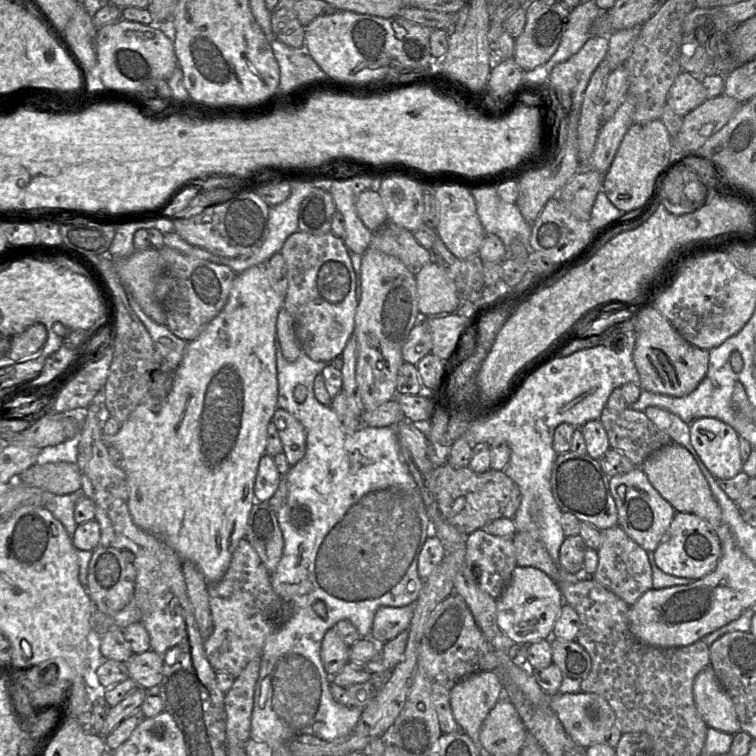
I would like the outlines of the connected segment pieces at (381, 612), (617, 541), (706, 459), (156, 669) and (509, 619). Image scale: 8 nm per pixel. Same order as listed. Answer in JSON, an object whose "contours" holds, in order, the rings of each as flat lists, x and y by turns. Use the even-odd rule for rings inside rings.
{"contours":[[[415,602,403,607,381,607,377,610,370,638,378,644,395,638,408,630,415,608]],[[619,526,601,531,601,545,597,550,598,565,592,579,621,598,629,606,652,588,652,569,647,552,634,542]],[[701,417,690,424,690,440,712,476,731,479,742,471,738,433,727,423]],[[152,650,133,654,126,662,129,678,137,684,137,687,147,691,155,691,160,685,163,664,162,657]],[[516,566,509,583,496,602,497,624,514,643,530,643,552,638,552,629,563,605,558,584,543,571,535,567]]]}

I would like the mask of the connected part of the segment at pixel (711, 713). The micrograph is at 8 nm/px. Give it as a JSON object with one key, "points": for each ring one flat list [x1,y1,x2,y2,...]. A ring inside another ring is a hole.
{"points":[[711,665,696,676,693,696,696,708,708,727,732,735,741,731,734,704,719,683]]}

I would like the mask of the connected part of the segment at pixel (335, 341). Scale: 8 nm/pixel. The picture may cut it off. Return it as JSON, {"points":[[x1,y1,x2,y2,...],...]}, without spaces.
{"points":[[298,231,286,239,281,254,288,270,283,308,294,319,302,352,313,361,329,363,342,354,354,331,358,301,349,250,332,232,312,235]]}

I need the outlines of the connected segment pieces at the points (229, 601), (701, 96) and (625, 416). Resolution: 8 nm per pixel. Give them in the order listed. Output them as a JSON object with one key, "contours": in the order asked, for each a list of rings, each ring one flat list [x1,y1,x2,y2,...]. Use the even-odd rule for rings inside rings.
{"contours":[[[245,538,237,544,224,576,218,582,209,584,207,591,213,631,203,642,205,655,216,672,226,672,236,678,251,660,261,658,265,640,287,623,292,615,292,608,274,591,269,571]],[[681,71,671,86,667,103,679,116,685,116,707,99,702,81,687,71]],[[605,406,599,421,607,432,610,448,621,452,634,466,640,466,652,453,672,443,670,436,659,429,643,411,634,410,631,407,621,412,612,412]]]}

